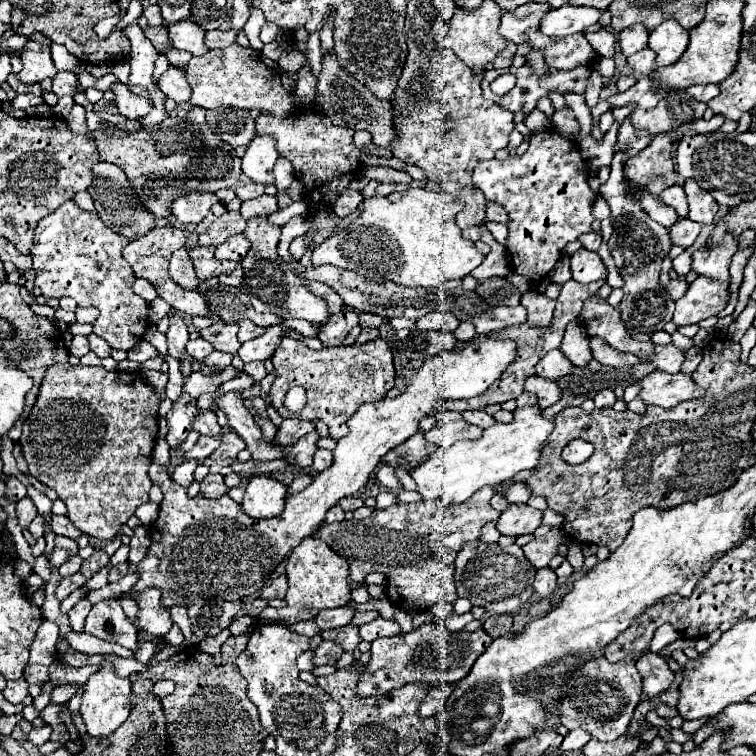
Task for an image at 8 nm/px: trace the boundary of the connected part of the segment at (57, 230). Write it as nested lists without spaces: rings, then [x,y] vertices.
[[[74,200],[64,202],[48,218],[42,218],[30,256],[34,262],[34,284],[42,290],[44,298],[70,296],[78,306],[94,306],[100,310],[94,322],[94,334],[104,338],[110,348],[130,350],[134,348],[148,326],[148,302],[132,292],[136,280],[130,264],[122,258],[122,250],[128,242],[112,228],[108,228],[98,216],[80,210]]]

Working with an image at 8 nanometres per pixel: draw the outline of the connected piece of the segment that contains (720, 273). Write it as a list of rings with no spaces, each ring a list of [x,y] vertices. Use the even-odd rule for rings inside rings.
[[[726,234],[720,246],[702,246],[692,254],[692,270],[696,270],[700,276],[708,276],[710,280],[728,280],[730,260],[738,250],[736,244],[736,238]]]

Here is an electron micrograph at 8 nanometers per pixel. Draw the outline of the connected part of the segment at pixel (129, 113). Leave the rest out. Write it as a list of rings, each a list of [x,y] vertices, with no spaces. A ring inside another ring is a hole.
[[[122,82],[114,84],[112,92],[116,94],[116,104],[118,104],[118,112],[128,118],[128,120],[138,120],[142,116],[146,116],[152,110],[152,104],[148,98],[138,96],[134,92],[130,92],[130,88]]]

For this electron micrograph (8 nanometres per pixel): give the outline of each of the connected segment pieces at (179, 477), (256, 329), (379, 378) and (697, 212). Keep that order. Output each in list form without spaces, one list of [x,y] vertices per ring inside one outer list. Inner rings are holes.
[[[190,460],[190,462],[182,462],[182,464],[178,464],[178,466],[174,468],[172,480],[174,480],[176,484],[180,484],[180,486],[188,488],[188,486],[194,482],[192,474],[194,474],[196,466],[198,466],[198,462],[196,462],[196,460]]]
[[[240,320],[238,326],[240,326],[240,332],[238,332],[238,340],[240,340],[240,342],[248,342],[248,340],[258,338],[258,336],[264,334],[264,328],[262,328],[262,326],[256,326],[256,324],[250,322],[250,320]]]
[[[284,338],[280,348],[272,356],[272,364],[276,370],[276,380],[270,388],[272,406],[278,410],[282,418],[300,418],[300,420],[316,420],[320,418],[328,430],[330,438],[340,440],[348,434],[346,420],[366,402],[376,402],[386,396],[388,390],[394,388],[394,364],[392,350],[384,340],[366,342],[362,346],[340,346],[340,348],[322,348],[310,350],[304,342],[294,338]],[[292,386],[302,386],[306,390],[308,402],[296,414],[284,406],[284,394]]]
[[[692,178],[686,180],[684,190],[686,190],[686,196],[688,196],[688,206],[690,206],[688,218],[694,220],[694,222],[700,222],[700,224],[710,224],[714,220],[714,214],[718,212],[718,204],[712,198],[712,194],[702,190],[698,186],[698,182],[692,180]]]

